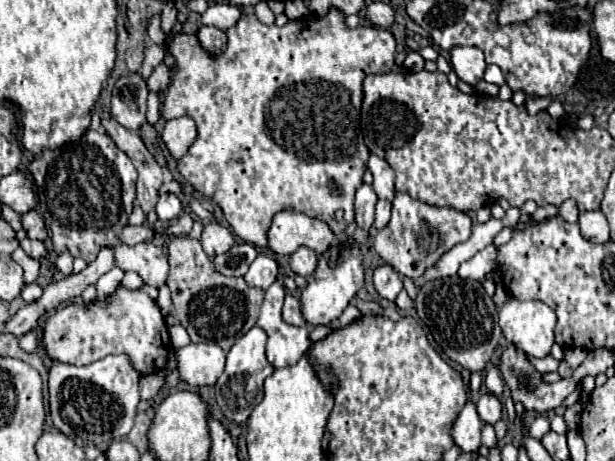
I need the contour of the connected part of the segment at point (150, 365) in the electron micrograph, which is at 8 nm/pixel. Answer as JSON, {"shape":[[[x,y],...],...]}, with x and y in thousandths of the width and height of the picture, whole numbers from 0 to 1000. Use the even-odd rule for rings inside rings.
{"shape":[[[192,616],[189,633],[169,651],[153,651],[143,659],[117,655],[91,672],[75,694],[68,746],[85,781],[124,794],[156,785],[176,768],[208,768],[215,798],[228,816],[263,803],[280,764],[273,711],[254,655],[247,655],[237,633],[211,629],[198,616]]]}

